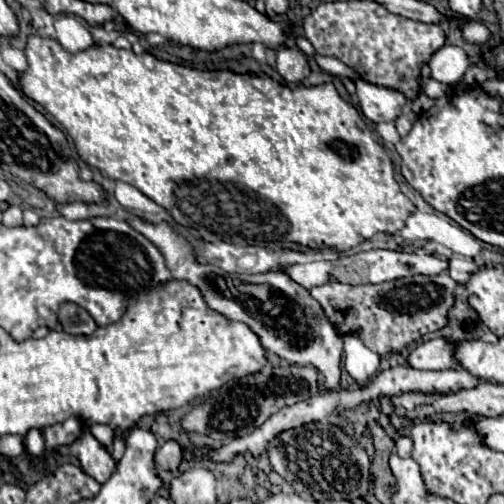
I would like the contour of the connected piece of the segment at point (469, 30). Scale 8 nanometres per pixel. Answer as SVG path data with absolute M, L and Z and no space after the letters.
M478 21L466 23L462 35L464 35L464 41L468 41L468 43L484 43L484 41L488 41L488 37L490 37L488 29L486 29L482 23L478 23Z

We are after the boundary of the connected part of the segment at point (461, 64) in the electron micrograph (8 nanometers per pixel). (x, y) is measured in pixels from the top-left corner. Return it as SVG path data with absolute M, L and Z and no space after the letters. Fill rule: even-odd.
M444 45L432 55L428 65L433 79L442 83L458 83L468 67L468 55L460 47Z

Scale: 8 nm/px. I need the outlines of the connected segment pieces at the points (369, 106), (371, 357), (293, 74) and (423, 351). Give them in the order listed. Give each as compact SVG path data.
M362 79L356 81L356 93L358 93L358 101L364 117L370 119L372 123L396 121L396 117L400 117L402 113L402 107L406 105L404 93L396 89L378 87Z
M358 335L344 337L344 369L358 381L366 383L370 375L378 369L380 359L374 355Z
M282 47L278 49L276 69L286 83L298 83L308 75L308 59L296 47Z
M432 339L420 341L408 353L408 365L412 369L426 369L426 371L440 371L440 369L454 369L452 351L448 351L448 339Z

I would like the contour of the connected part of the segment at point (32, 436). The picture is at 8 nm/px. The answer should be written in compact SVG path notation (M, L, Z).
M30 431L26 435L26 447L28 447L30 455L42 455L42 451L44 451L44 439L42 439L40 431Z

